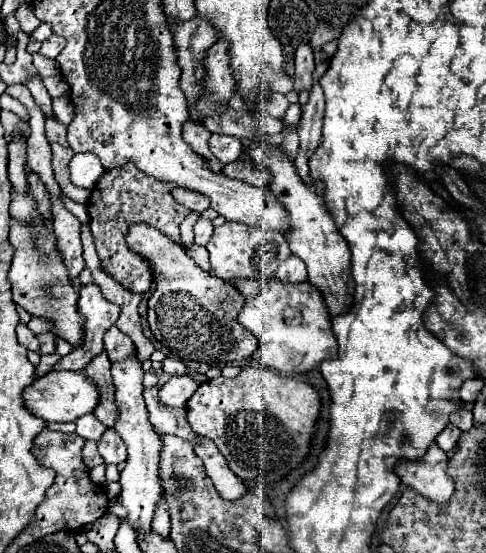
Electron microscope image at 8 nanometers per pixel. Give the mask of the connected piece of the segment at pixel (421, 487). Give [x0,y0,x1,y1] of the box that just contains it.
[396,444,454,506]

